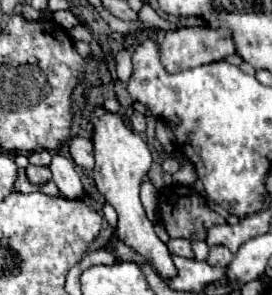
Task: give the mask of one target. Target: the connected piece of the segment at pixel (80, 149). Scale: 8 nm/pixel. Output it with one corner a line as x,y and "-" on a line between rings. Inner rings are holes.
74,137
70,141
70,155
76,161
76,165
92,169
94,167
94,147
90,139
82,139
82,137

